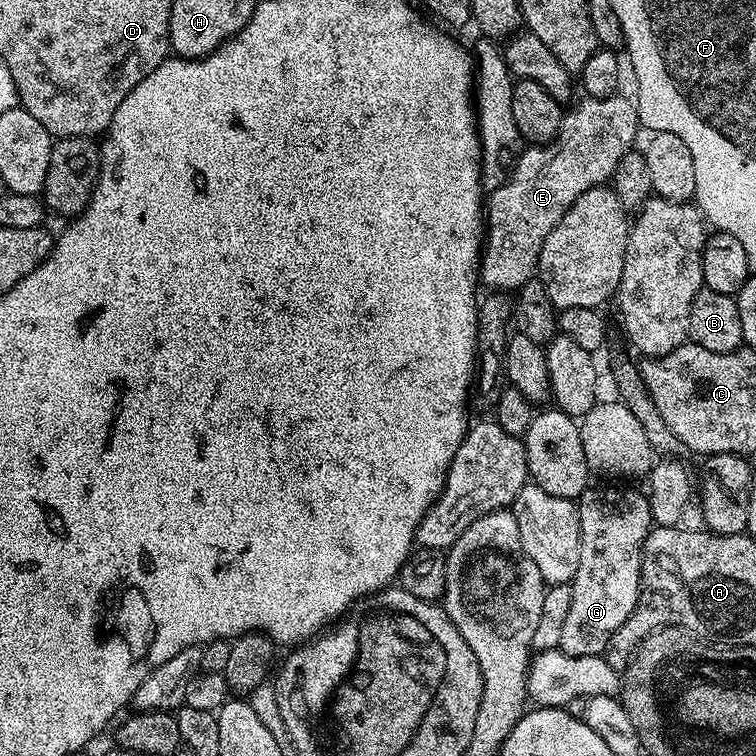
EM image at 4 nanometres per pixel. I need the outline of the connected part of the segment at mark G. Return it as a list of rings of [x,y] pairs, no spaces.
[[[585,488],[578,501],[580,509],[580,533],[582,534],[582,554],[578,558],[576,577],[570,581],[572,597],[570,611],[562,625],[562,642],[559,651],[571,656],[599,656],[610,642],[610,634],[630,618],[640,593],[640,555],[644,549],[644,539],[652,531],[652,515],[647,495],[632,488]]]

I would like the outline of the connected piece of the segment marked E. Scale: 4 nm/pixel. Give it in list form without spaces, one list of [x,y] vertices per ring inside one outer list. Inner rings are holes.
[[[624,94],[594,98],[584,96],[571,105],[570,111],[560,124],[558,134],[549,144],[528,146],[515,157],[510,168],[510,175],[504,183],[491,189],[486,200],[486,235],[482,240],[482,255],[478,280],[488,290],[518,290],[527,280],[537,275],[542,254],[542,242],[546,242],[546,234],[558,226],[562,214],[586,190],[607,185],[614,174],[614,166],[636,143],[636,133],[641,127],[640,117],[636,115],[636,105]]]

